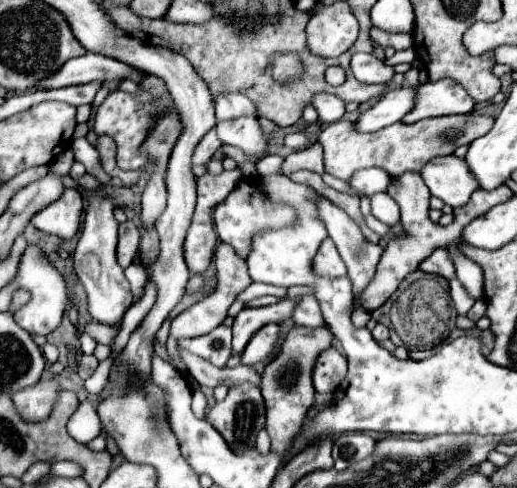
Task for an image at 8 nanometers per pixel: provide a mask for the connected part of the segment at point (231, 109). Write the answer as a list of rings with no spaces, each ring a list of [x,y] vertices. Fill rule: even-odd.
[[[241,93],[220,94],[220,98],[214,98],[214,106],[216,120],[233,120],[244,115],[258,117],[254,104]]]

